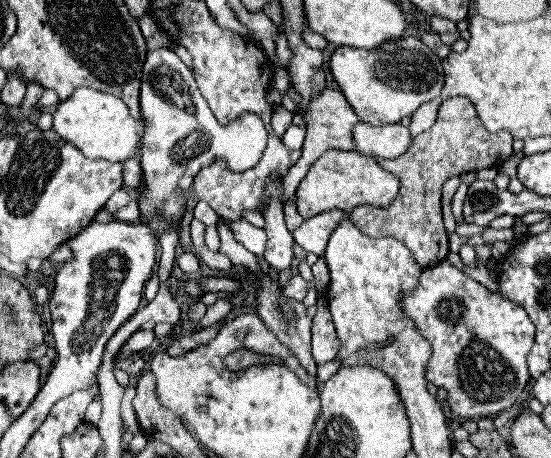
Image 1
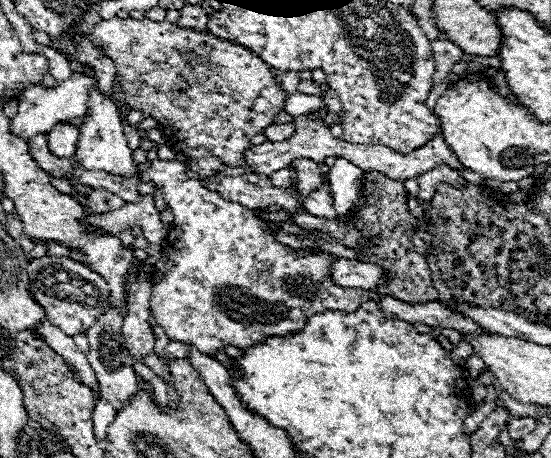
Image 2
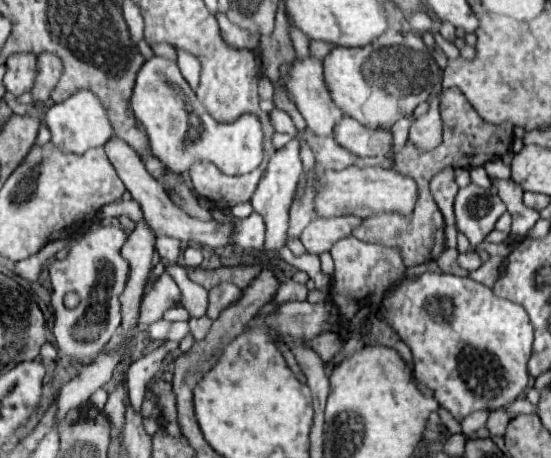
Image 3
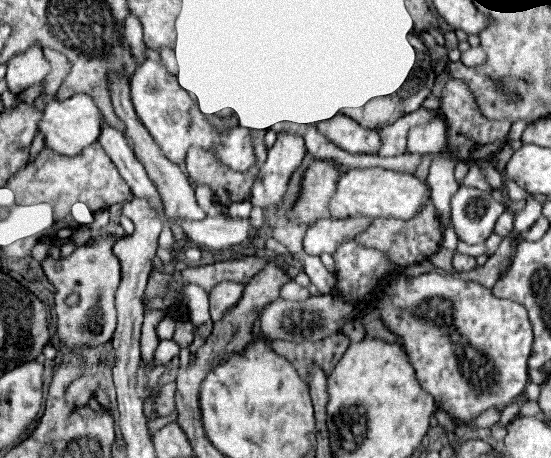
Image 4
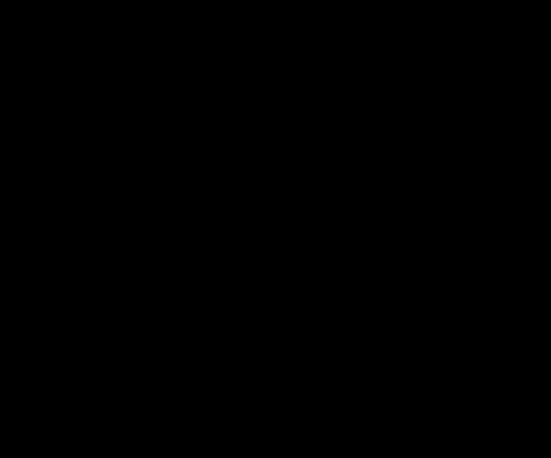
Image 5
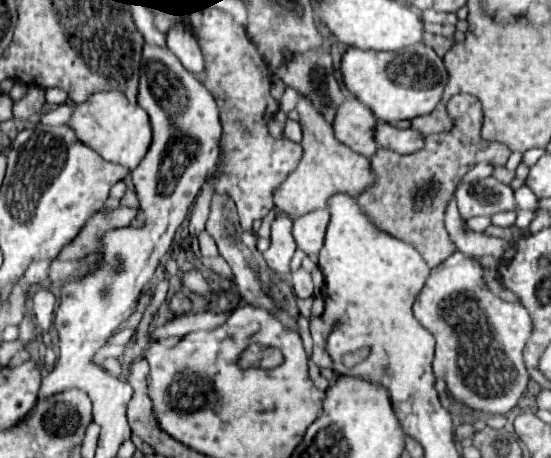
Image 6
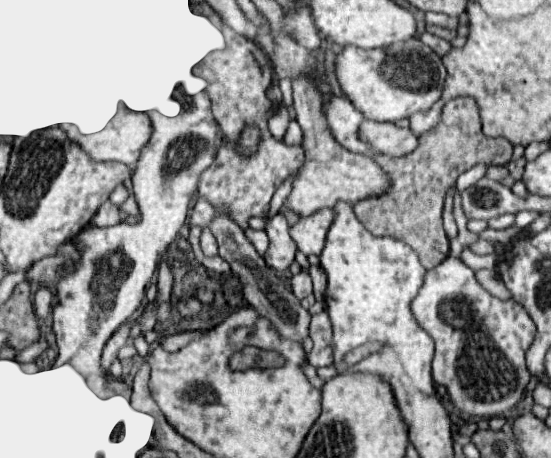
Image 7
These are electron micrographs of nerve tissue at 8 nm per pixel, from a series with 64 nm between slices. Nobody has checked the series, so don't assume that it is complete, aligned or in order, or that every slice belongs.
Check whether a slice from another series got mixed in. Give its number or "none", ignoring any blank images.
2

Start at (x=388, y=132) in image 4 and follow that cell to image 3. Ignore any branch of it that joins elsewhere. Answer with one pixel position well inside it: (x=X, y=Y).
(x=401, y=130)

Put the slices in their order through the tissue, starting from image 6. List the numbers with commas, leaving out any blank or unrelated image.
6, 7, 1, 3, 4

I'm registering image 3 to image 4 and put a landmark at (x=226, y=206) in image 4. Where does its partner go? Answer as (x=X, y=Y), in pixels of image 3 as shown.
(x=226, y=206)

